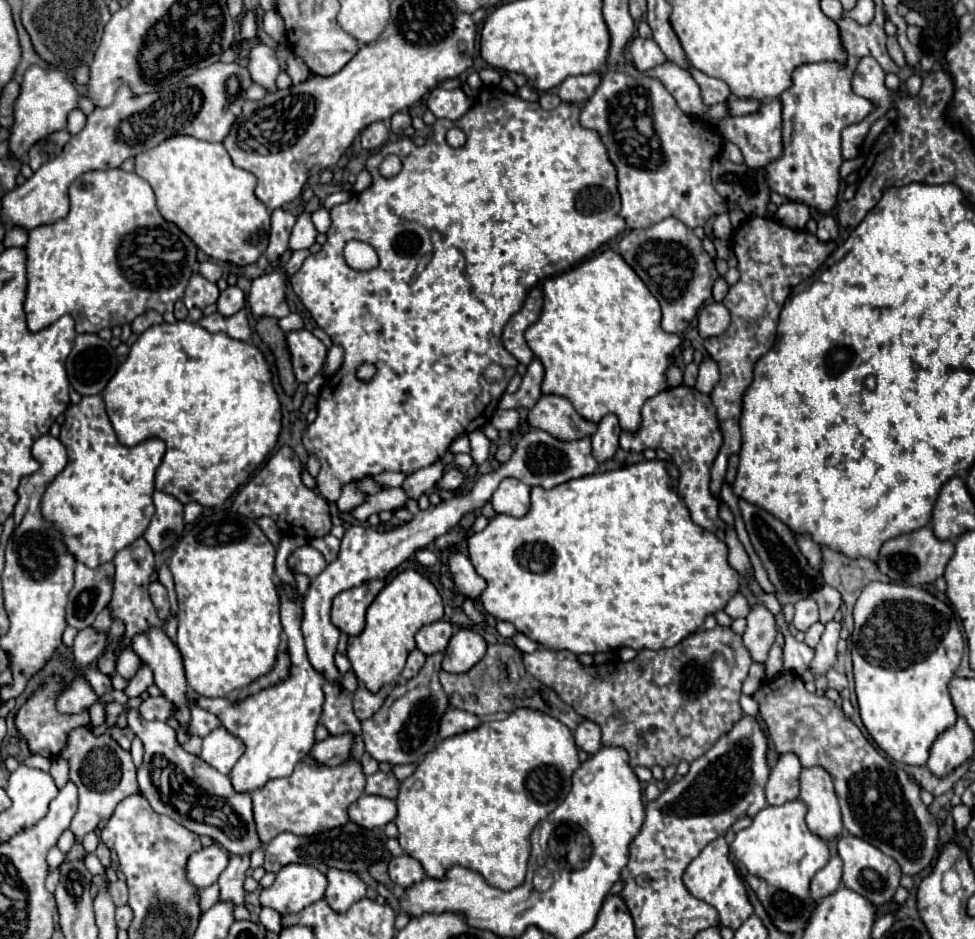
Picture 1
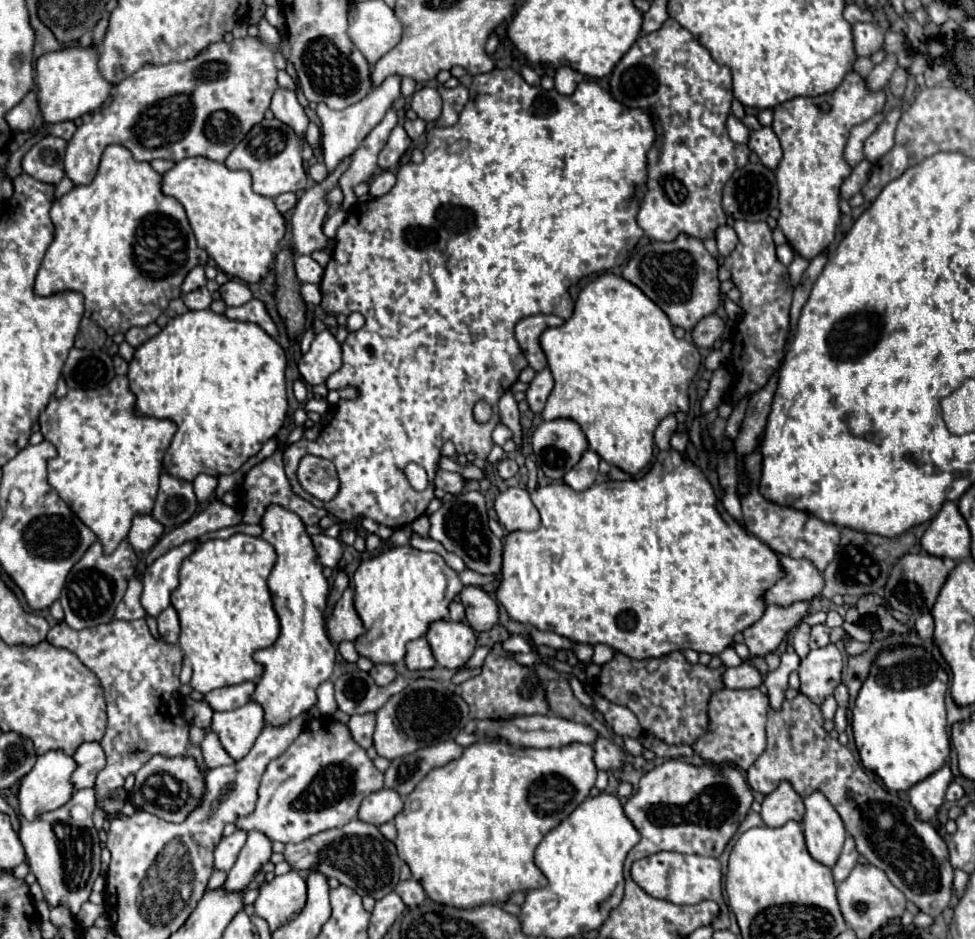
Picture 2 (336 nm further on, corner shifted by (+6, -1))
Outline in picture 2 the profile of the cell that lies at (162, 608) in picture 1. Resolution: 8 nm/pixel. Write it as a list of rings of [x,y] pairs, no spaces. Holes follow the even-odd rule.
[[[167,607],[159,617],[157,617],[157,627],[159,627],[159,635],[165,643],[173,645],[179,639],[179,619],[177,619],[177,611],[173,607]]]

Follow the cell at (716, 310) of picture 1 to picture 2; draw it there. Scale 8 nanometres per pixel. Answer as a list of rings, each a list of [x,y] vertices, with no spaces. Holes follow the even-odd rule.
[[[711,313],[711,315],[703,317],[695,325],[695,329],[693,329],[693,341],[695,341],[697,347],[711,349],[715,345],[715,341],[721,337],[723,329],[725,329],[725,321],[719,315]]]

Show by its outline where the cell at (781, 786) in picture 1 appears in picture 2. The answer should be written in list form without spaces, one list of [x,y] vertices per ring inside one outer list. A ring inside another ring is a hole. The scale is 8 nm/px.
[[[781,781],[775,791],[765,795],[761,807],[761,819],[767,827],[781,827],[789,819],[801,821],[805,813],[803,797],[797,795],[797,791],[793,791],[787,781]]]

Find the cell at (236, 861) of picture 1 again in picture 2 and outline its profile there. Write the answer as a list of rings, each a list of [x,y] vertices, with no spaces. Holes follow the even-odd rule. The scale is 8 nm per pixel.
[[[311,719],[305,731],[293,741],[293,745],[267,765],[259,783],[259,799],[255,811],[247,817],[239,817],[235,827],[241,831],[259,831],[267,835],[269,841],[301,843],[309,835],[349,823],[357,815],[361,799],[379,789],[383,789],[383,773],[375,769],[365,749],[361,749],[351,739],[349,729],[335,719]]]

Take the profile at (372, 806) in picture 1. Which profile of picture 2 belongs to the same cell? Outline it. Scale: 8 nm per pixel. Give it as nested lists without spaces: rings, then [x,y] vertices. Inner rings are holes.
[[[381,789],[363,799],[357,819],[379,827],[379,825],[391,821],[393,815],[397,815],[397,811],[401,811],[401,807],[403,807],[403,801],[395,791]]]

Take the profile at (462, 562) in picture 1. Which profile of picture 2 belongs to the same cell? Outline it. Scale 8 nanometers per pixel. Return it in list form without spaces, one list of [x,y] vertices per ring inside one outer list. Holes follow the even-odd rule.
[[[467,585],[459,593],[459,599],[465,605],[467,623],[473,629],[477,629],[477,631],[489,631],[497,623],[497,619],[499,619],[497,603],[481,587]]]

